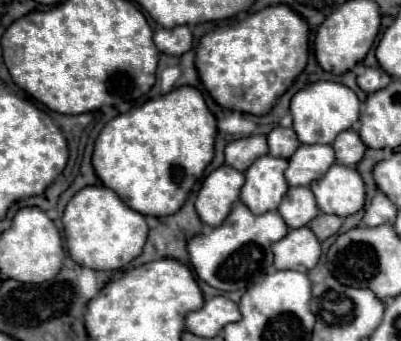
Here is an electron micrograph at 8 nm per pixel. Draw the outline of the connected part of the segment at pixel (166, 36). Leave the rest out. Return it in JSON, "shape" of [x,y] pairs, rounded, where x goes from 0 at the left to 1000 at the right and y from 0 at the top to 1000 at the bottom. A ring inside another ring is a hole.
{"shape":[[[449,73],[434,85],[394,85],[384,97],[384,126],[394,150],[449,167],[479,138],[479,97],[464,73]]]}

